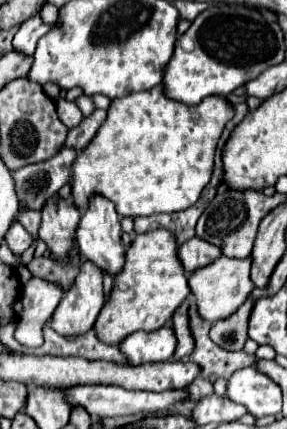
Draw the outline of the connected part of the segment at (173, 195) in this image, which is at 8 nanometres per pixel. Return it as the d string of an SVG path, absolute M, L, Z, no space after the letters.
M156 85L142 95L114 99L106 121L74 161L74 203L78 209L86 209L92 193L100 193L114 201L120 217L188 209L210 181L218 137L232 117L234 107L222 95L210 95L198 105L186 105L170 99L164 85Z

